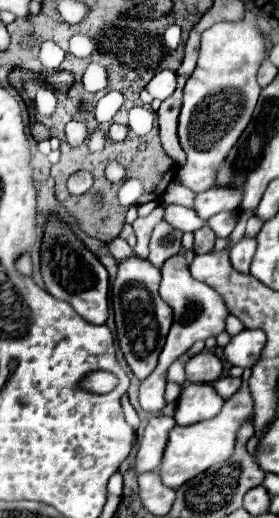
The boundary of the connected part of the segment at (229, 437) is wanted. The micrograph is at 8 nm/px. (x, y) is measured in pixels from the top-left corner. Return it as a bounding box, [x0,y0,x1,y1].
[160,368,254,488]

